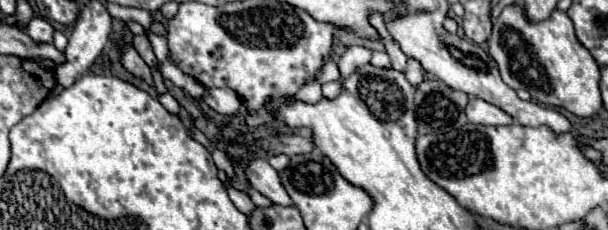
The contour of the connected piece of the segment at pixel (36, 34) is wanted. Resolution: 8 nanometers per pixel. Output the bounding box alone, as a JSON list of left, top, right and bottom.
[27,17,53,45]

